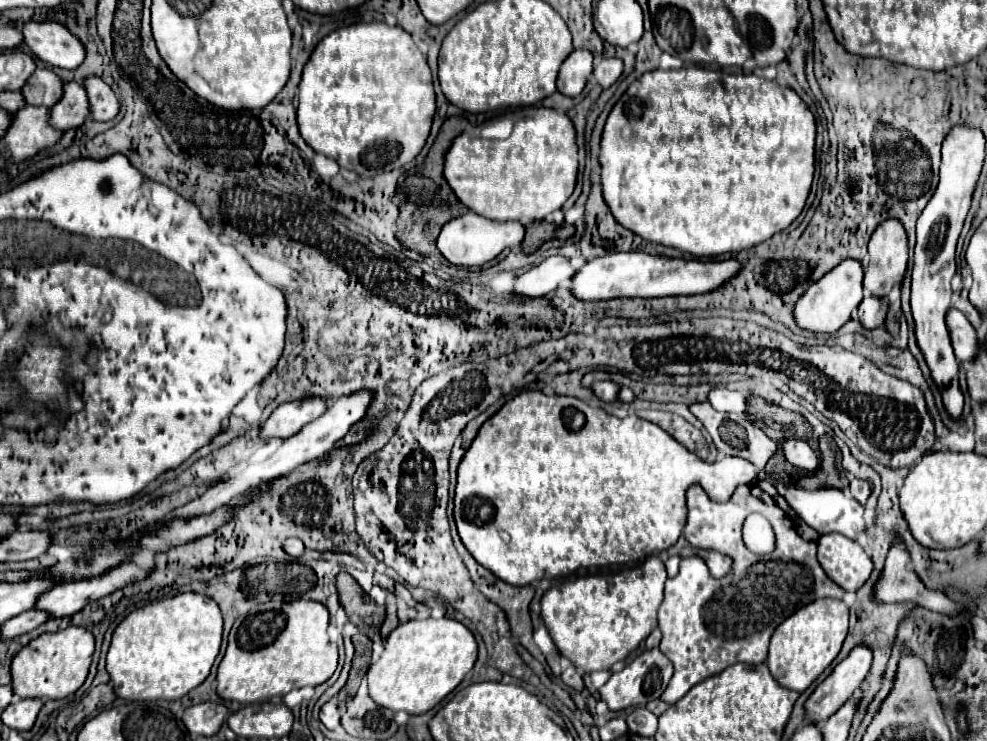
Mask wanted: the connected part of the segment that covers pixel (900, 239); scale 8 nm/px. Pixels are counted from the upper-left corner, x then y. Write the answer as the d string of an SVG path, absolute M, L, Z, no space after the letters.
M883 220L869 240L869 266L865 290L885 298L895 282L903 280L907 268L907 234L899 220Z

